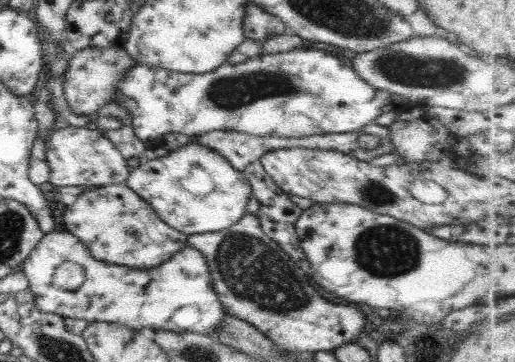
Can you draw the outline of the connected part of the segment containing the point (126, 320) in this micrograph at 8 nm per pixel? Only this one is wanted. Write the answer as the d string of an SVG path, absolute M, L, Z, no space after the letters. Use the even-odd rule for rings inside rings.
M53 231L44 234L19 270L27 275L28 289L35 296L38 309L67 318L79 318L88 323L119 322L121 326L149 334L161 328L181 330L173 322L175 312L181 308L195 306L199 314L195 332L217 337L218 334L214 333L217 332L217 328L221 328L223 320L229 315L214 290L205 256L188 244L155 267L125 267L96 260L77 236L68 231ZM64 263L76 263L86 270L85 283L75 292L65 291L54 283L55 269Z

